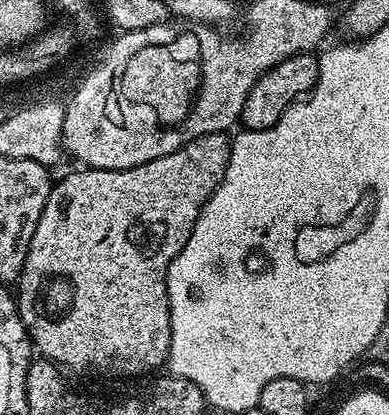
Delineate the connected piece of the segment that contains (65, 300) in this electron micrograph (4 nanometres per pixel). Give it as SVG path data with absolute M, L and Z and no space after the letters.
M217 131L211 135L196 137L188 145L168 153L164 157L156 157L144 165L136 165L128 169L96 169L87 167L77 169L71 175L55 182L48 193L48 201L44 205L44 213L40 213L40 221L36 225L36 233L30 242L28 257L24 261L22 275L16 281L16 302L20 317L25 319L30 337L37 354L41 358L49 359L51 363L70 371L83 371L86 375L107 375L110 379L134 379L137 375L146 375L157 367L165 368L170 358L172 345L172 321L170 320L170 298L166 288L166 271L180 249L188 241L204 205L216 193L220 181L224 181L224 173L228 169L230 160L229 134Z

